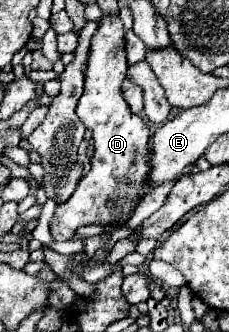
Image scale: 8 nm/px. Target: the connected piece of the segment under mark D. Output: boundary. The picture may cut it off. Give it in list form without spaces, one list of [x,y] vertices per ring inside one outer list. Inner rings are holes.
[[[102,17],[100,27],[92,37],[92,47],[86,67],[84,95],[78,101],[76,115],[92,131],[94,157],[90,171],[78,183],[74,195],[56,207],[50,221],[54,241],[70,241],[84,225],[114,227],[128,221],[142,195],[146,171],[150,169],[150,129],[146,121],[134,115],[122,97],[122,81],[126,79],[126,53],[124,53],[124,27],[120,17]],[[108,203],[114,203],[110,209]]]

